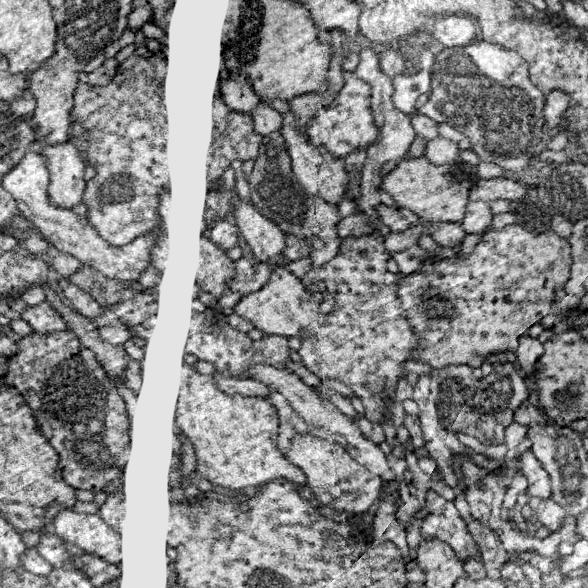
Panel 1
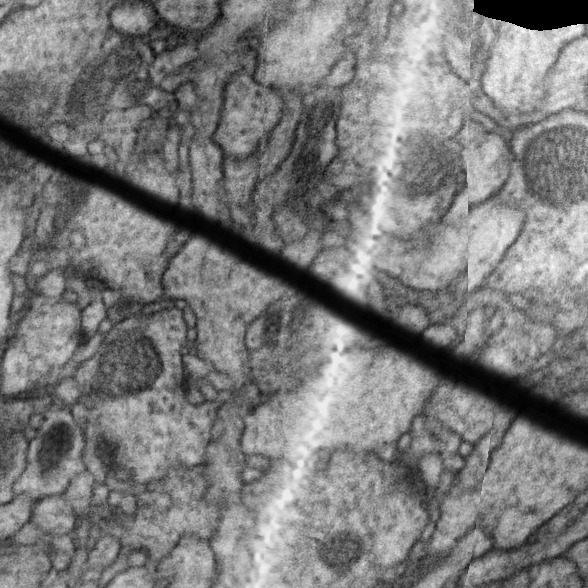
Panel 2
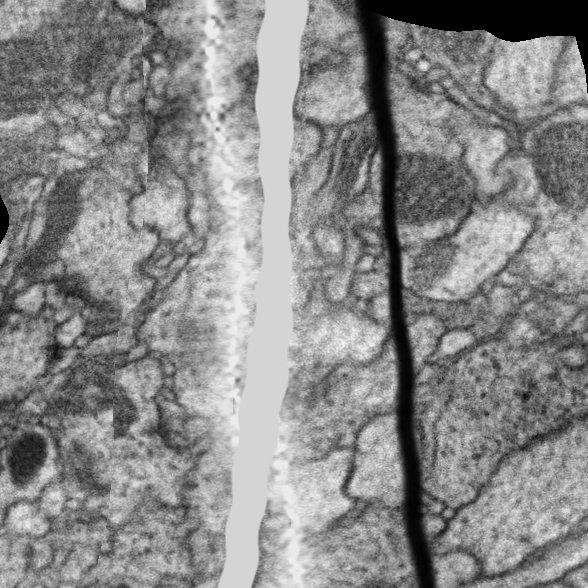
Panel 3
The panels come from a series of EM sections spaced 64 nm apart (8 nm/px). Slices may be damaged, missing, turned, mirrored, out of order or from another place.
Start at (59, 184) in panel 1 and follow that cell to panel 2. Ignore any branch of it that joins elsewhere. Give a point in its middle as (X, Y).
(482, 169)

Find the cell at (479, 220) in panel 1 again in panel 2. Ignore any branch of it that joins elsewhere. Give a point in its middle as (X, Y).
(111, 130)

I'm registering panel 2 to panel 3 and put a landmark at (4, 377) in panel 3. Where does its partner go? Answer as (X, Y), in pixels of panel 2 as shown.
(35, 363)

